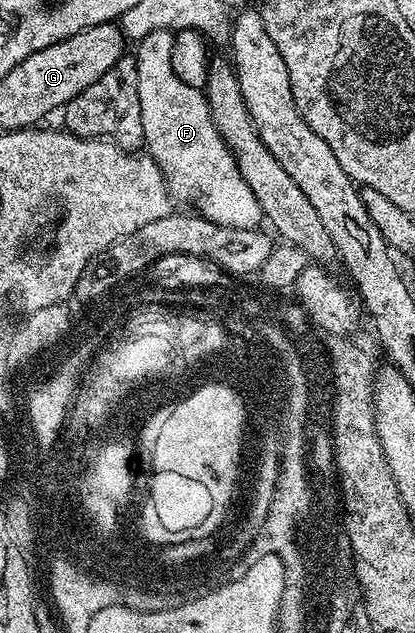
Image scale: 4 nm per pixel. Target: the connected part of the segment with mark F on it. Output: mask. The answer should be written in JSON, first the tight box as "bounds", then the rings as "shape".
{"bounds":[134,29,265,229],"shape":[[[155,29],[135,42],[134,49],[144,145],[148,156],[153,157],[163,171],[169,194],[177,202],[192,200],[199,216],[219,225],[243,229],[259,226],[265,215],[214,123],[207,97],[174,75],[174,66],[170,63],[173,34],[167,29]]]}

